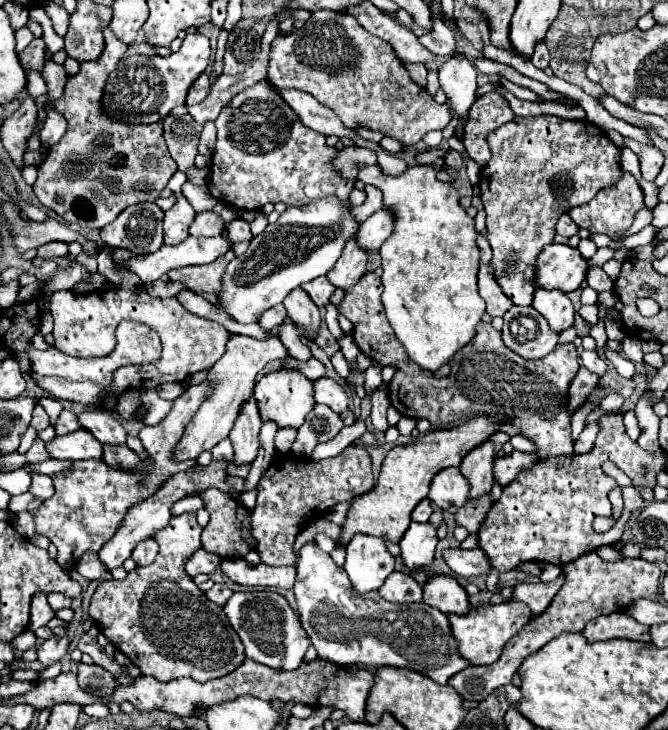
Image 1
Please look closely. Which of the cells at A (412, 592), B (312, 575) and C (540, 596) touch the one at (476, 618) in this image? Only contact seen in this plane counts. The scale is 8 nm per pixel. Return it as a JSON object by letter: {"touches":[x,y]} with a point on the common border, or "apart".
{"A":"apart","B":{"touches":[458,642]},"C":{"touches":[523,602]}}

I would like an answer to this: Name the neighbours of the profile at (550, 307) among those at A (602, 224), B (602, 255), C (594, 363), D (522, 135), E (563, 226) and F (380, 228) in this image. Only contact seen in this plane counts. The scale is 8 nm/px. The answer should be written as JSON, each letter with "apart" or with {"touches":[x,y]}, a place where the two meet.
{"A":"apart","B":"apart","C":"apart","D":{"touches":[533,296]},"E":"apart","F":"apart"}

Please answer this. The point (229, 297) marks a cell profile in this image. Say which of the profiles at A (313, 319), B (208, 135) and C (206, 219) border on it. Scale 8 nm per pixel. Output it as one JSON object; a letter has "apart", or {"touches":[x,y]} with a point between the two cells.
{"A":{"touches":[290,291]},"B":"apart","C":"apart"}

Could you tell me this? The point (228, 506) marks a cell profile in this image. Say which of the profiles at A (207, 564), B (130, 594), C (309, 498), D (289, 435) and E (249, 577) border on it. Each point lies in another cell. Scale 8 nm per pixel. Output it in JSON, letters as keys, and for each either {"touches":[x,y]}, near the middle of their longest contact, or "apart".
{"A":{"touches":[212,552]},"B":{"touches":[201,538]},"C":{"touches":[252,532]},"D":"apart","E":{"touches":[233,558]}}

